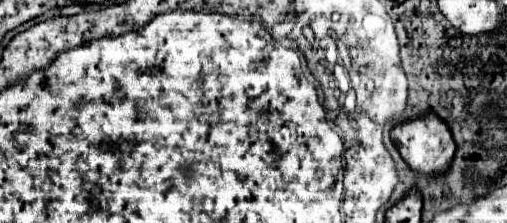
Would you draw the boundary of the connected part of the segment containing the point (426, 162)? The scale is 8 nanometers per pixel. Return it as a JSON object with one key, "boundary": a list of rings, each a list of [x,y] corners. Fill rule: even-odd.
{"boundary":[[[424,114],[418,118],[406,120],[398,126],[394,126],[390,136],[392,136],[392,142],[396,144],[396,148],[400,150],[402,158],[408,162],[408,166],[414,172],[422,172],[422,174],[446,172],[446,168],[450,166],[454,152],[456,152],[456,144],[454,144],[454,138],[452,138],[448,124],[436,114]]]}

